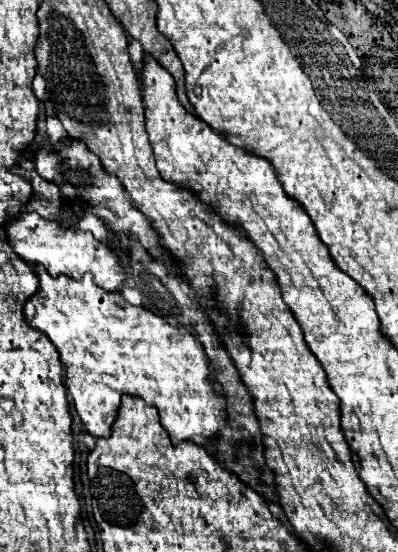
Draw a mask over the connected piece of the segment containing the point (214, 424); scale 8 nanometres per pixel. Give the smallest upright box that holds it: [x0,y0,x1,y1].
[23,274,225,446]

